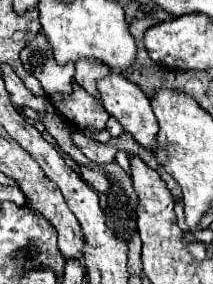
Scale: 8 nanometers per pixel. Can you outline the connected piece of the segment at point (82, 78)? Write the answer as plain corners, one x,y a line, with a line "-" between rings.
82,60
80,64
76,64
76,76
74,80
94,98
100,100
100,92
96,88
96,82
106,78
110,74
110,68
104,68
104,64
96,64
96,62
88,62

